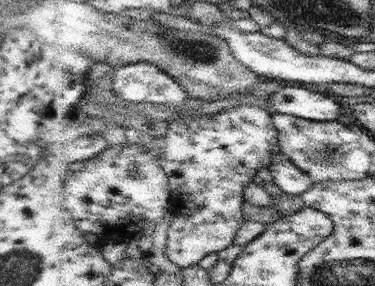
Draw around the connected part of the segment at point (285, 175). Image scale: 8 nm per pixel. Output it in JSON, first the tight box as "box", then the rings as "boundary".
{"box":[269,152,316,196],"boundary":[[[284,152],[275,154],[275,161],[269,169],[274,182],[291,195],[303,196],[316,184],[315,180],[305,170],[301,170],[297,164],[294,164]]]}

